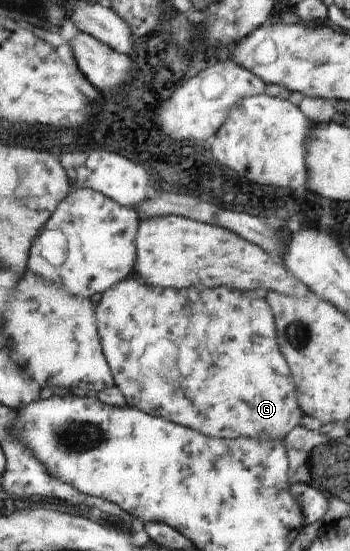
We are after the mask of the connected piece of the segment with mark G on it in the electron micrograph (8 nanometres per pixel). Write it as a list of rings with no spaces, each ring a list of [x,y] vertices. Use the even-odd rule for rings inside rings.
[[[125,279],[106,289],[103,297],[95,309],[95,319],[97,319],[97,329],[103,355],[108,366],[113,371],[115,385],[121,390],[127,405],[132,408],[142,410],[143,413],[159,416],[163,419],[175,422],[176,424],[187,425],[189,429],[195,429],[203,435],[211,437],[249,438],[261,441],[277,441],[287,437],[299,423],[301,423],[301,409],[297,405],[298,393],[293,381],[291,371],[279,351],[276,340],[275,321],[271,308],[263,292],[239,291],[226,287],[210,288],[205,285],[192,285],[183,289],[162,288],[161,286],[150,286],[149,284],[139,284],[135,279]]]

